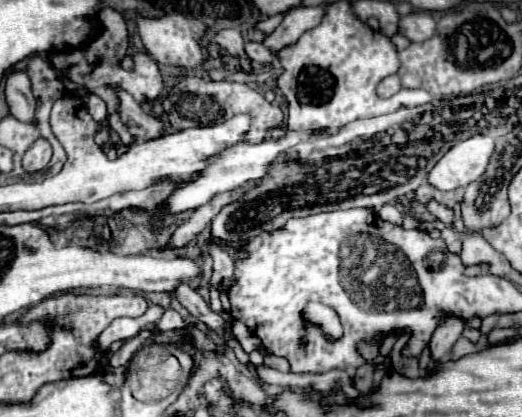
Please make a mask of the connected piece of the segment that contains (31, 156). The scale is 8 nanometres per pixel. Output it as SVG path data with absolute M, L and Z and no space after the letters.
M38 138L22 156L22 168L28 172L28 174L34 174L38 170L44 170L48 168L50 164L50 158L52 158L52 146L46 138Z

